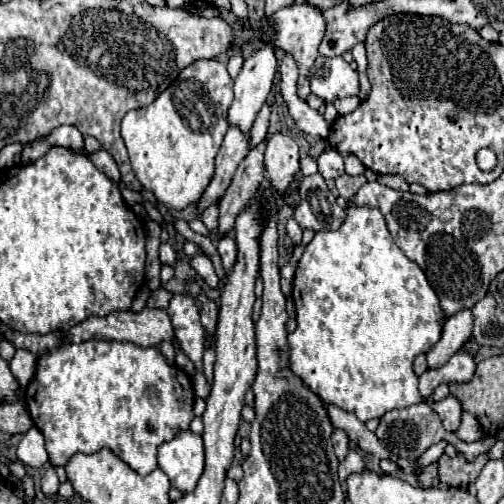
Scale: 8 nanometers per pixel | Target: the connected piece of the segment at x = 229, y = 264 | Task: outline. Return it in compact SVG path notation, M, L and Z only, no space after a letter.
M221 238L217 250L219 250L219 256L221 256L221 262L223 262L225 272L229 272L233 268L233 264L235 264L235 258L237 258L235 240L233 238Z

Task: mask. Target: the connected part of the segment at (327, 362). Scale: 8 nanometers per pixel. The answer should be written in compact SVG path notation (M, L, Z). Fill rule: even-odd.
M347 208L347 220L341 224L339 230L321 230L315 234L315 238L305 246L303 258L297 264L295 280L293 280L293 302L297 304L297 330L289 334L289 348L291 348L291 370L301 376L301 380L327 404L335 404L337 408L345 412L353 412L361 422L367 422L371 418L381 418L385 412L395 408L407 408L411 404L421 402L421 394L417 390L417 374L413 372L413 360L419 354L427 354L441 338L443 324L447 316L443 316L443 308L439 308L439 298L435 296L435 290L427 282L423 270L409 260L403 250L391 240L391 234L387 232L387 224L383 220L383 214L377 208Z

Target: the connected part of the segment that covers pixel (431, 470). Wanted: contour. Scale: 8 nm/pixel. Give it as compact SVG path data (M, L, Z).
M429 464L429 468L423 474L419 474L419 484L421 484L421 488L437 488L439 486L435 464Z

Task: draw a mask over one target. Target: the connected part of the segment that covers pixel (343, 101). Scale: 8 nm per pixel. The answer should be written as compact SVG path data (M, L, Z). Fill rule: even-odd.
M350 96L345 98L338 98L333 101L334 106L337 108L338 112L340 114L349 114L357 108L357 106L360 104L360 99L358 96Z

